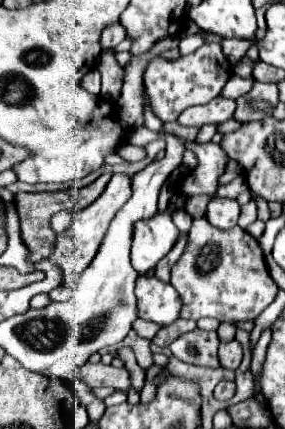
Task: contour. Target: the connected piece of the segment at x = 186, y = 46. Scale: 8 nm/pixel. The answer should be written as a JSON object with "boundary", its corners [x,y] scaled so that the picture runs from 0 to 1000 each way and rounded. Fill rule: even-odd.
{"boundary":[[[677,77],[677,82],[642,82],[628,96],[628,114],[635,128],[663,128],[677,119],[691,119],[705,105],[719,100],[719,86],[705,77]]]}

